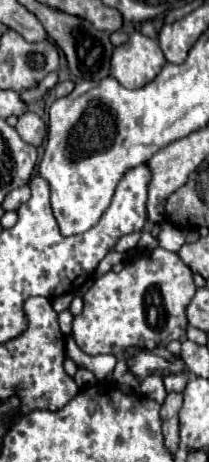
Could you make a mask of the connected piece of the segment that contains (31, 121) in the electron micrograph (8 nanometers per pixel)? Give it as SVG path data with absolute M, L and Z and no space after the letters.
M26 112L18 118L18 124L16 124L16 132L20 134L20 138L32 146L40 146L44 136L46 136L46 124L44 120L34 114L34 112Z

